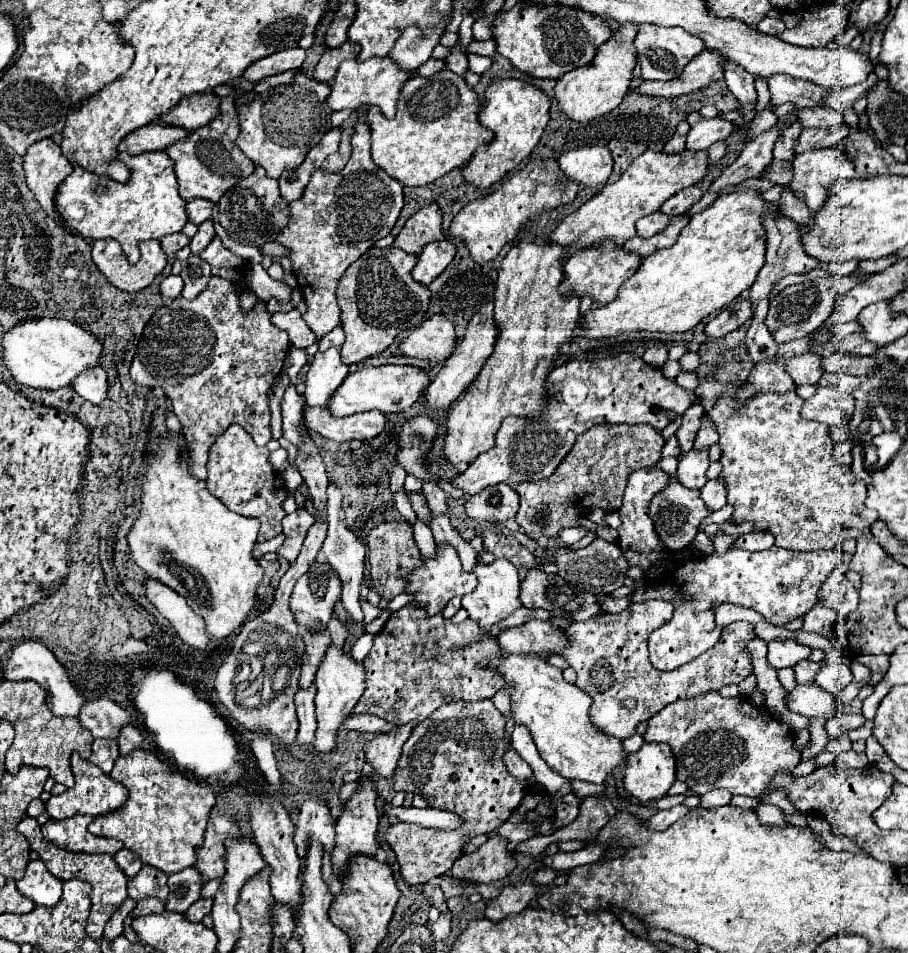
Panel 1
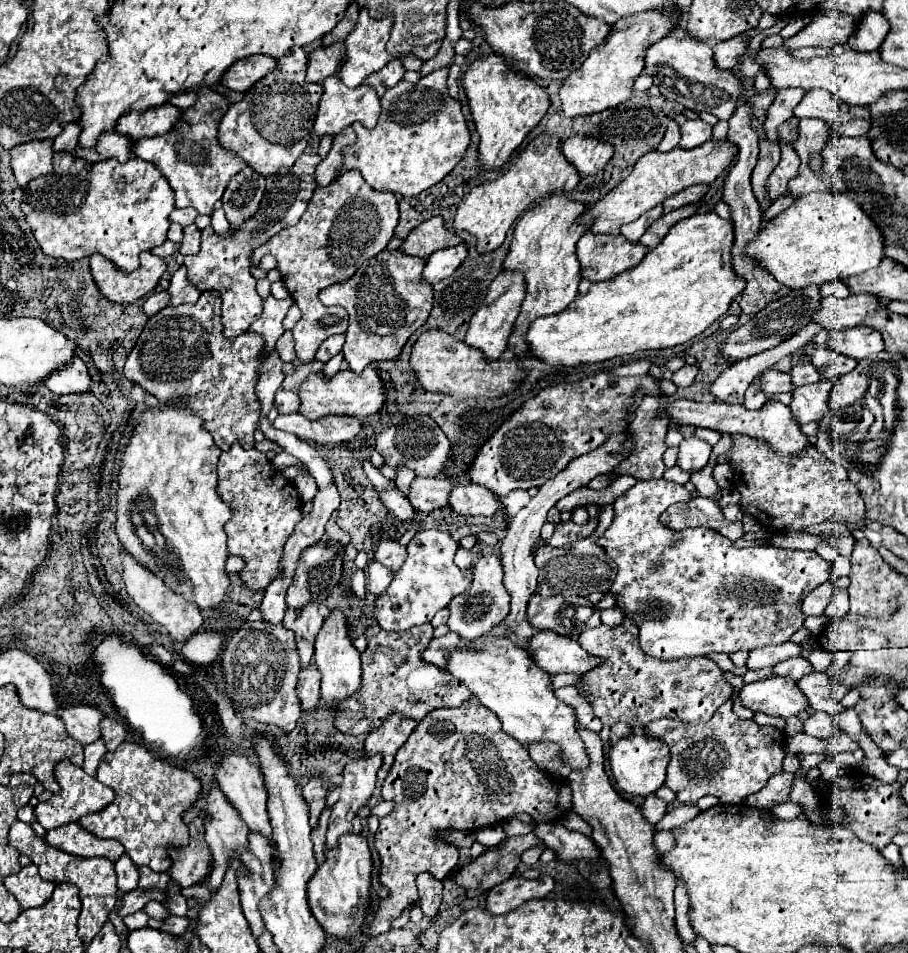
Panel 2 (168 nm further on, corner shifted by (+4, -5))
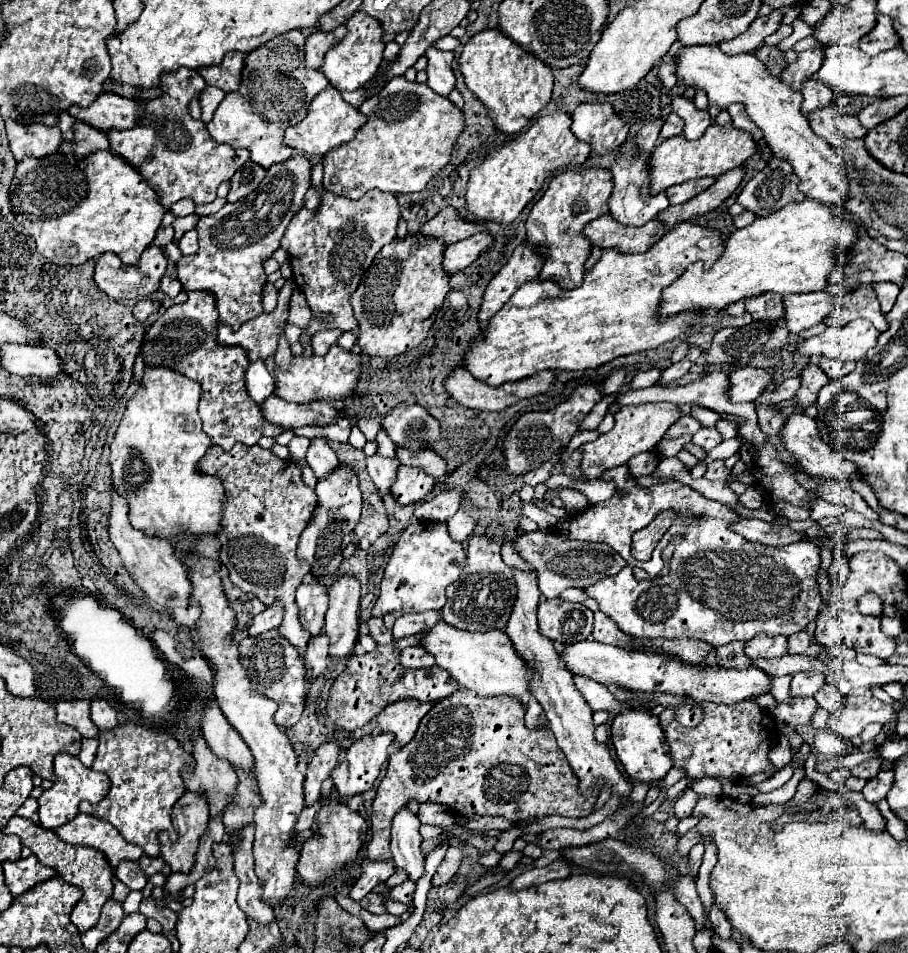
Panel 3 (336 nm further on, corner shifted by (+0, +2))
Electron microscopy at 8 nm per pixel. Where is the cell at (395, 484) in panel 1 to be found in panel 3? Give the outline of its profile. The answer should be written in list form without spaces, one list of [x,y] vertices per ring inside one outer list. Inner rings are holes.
[[[360,416],[357,420],[357,426],[362,431],[367,441],[375,440],[381,425],[374,419],[367,419],[363,416]]]

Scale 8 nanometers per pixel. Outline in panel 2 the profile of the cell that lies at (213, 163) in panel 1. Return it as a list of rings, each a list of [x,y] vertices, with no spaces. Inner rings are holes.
[[[199,89],[197,95],[199,101],[183,111],[181,121],[169,133],[137,141],[133,153],[161,169],[175,191],[175,207],[195,207],[201,215],[209,215],[213,213],[215,201],[221,199],[229,179],[237,175],[247,163],[231,151],[223,149],[217,139],[219,119],[225,115],[229,99],[211,89]]]

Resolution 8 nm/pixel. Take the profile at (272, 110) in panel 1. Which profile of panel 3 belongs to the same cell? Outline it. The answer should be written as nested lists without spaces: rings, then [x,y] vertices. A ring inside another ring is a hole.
[[[295,30],[275,36],[275,44],[265,44],[247,54],[239,90],[225,94],[223,102],[215,110],[215,118],[209,122],[209,132],[215,142],[249,150],[251,160],[263,168],[291,158],[295,150],[283,146],[283,132],[293,122],[303,120],[311,100],[329,86],[329,80],[321,70],[309,70],[305,66],[303,46],[305,34]]]

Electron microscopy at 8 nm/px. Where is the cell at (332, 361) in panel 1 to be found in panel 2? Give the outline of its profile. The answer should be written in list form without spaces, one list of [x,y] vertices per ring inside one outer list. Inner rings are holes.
[[[337,353],[335,357],[331,357],[325,365],[323,365],[323,375],[327,377],[327,379],[331,379],[333,375],[337,375],[337,371],[341,371],[341,363],[343,363],[343,355],[341,353]]]

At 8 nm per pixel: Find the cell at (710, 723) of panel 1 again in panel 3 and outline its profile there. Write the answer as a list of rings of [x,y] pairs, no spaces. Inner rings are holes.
[[[743,700],[733,706],[701,704],[701,708],[703,708],[703,720],[693,728],[681,726],[675,720],[673,708],[665,708],[659,714],[661,728],[671,746],[671,760],[675,768],[687,770],[687,776],[697,780],[705,776],[713,778],[723,776],[729,780],[737,780],[739,776],[753,776],[763,770],[773,772],[767,754],[777,734],[777,726],[775,720],[755,704],[755,700]]]

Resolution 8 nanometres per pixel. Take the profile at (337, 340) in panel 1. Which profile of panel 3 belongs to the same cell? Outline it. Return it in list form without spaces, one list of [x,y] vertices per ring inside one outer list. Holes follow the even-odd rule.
[[[323,330],[323,332],[317,332],[317,334],[311,338],[311,348],[313,348],[313,352],[315,352],[315,354],[325,354],[327,348],[329,348],[331,344],[335,344],[341,334],[343,334],[341,330]]]

